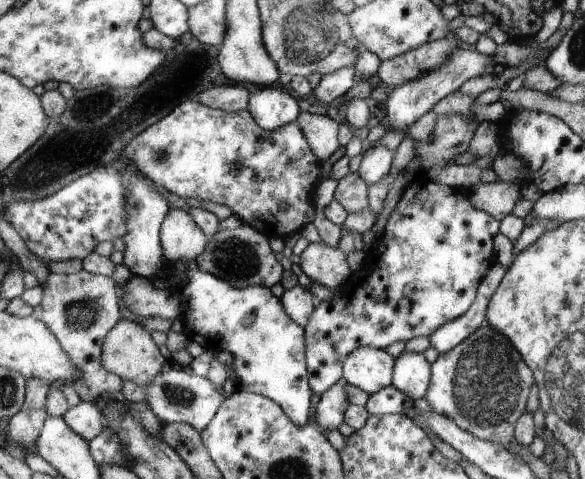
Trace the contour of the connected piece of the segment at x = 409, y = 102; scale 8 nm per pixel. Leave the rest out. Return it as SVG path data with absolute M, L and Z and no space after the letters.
M463 47L452 51L444 61L443 65L426 71L423 75L418 76L414 80L409 80L406 84L394 86L392 92L388 94L388 98L383 104L388 114L389 127L392 129L404 130L404 134L408 129L426 112L432 109L432 105L444 98L450 92L459 90L459 88L468 79L482 76L486 71L492 70L496 66L496 62L491 55L478 53L472 47Z

